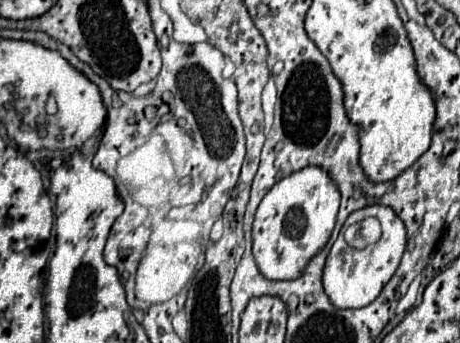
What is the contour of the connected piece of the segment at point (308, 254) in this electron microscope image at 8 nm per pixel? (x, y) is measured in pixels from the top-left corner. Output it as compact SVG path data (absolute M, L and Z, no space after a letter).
M305 167L285 179L281 179L261 201L255 223L253 223L253 255L257 261L257 267L265 279L273 281L289 281L299 279L309 263L329 241L331 231L337 221L339 211L339 191L337 185L329 179L329 175L321 167Z

